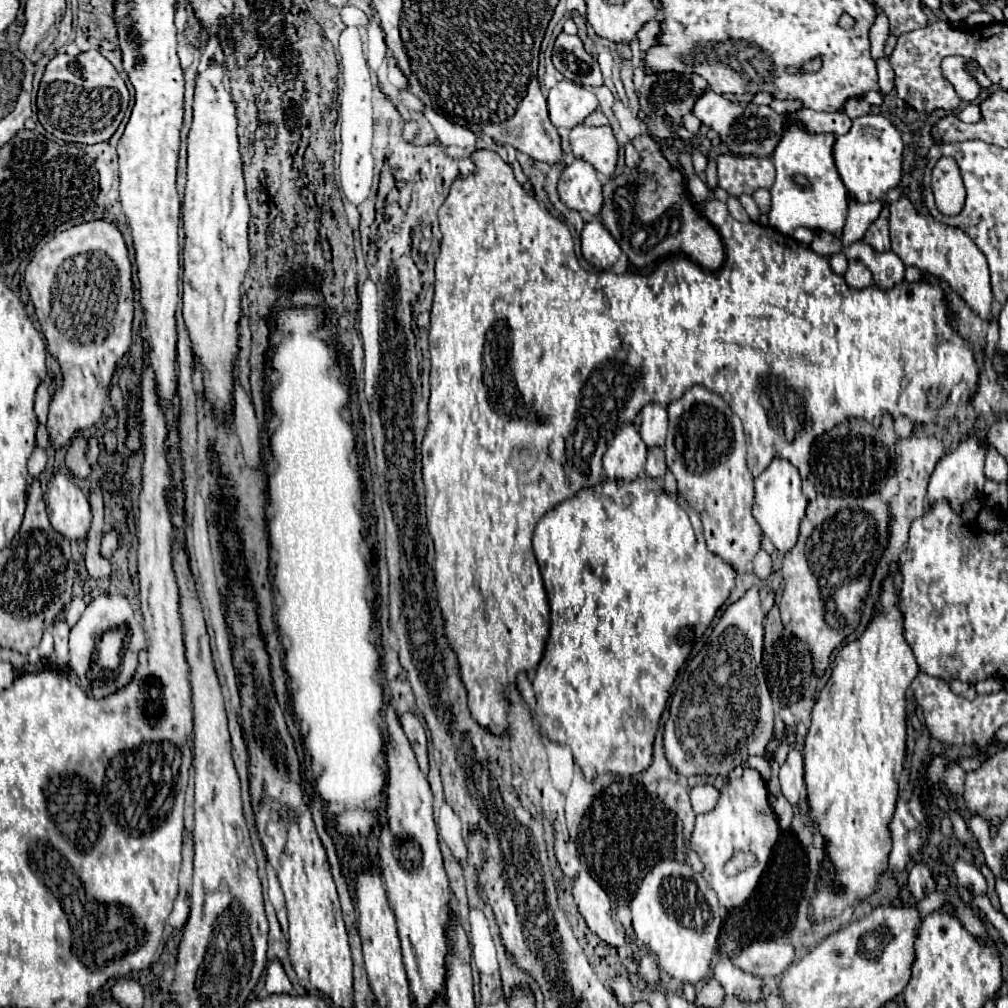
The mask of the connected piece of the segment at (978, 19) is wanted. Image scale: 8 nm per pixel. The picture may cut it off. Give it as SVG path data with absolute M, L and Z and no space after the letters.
M981 11L971 13L965 21L969 26L988 25L990 22L994 22L994 18L985 11Z

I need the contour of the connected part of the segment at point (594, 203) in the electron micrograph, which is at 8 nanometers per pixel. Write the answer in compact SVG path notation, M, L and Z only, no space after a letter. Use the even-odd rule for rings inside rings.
M582 159L568 163L558 179L558 195L568 209L596 215L602 205L602 181L594 165Z

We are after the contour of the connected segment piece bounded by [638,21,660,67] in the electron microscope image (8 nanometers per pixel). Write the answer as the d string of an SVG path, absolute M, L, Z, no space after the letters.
M650 21L638 31L638 41L640 41L640 51L642 51L638 67L644 67L644 57L646 57L648 49L658 43L658 35L660 35L660 23L658 21Z

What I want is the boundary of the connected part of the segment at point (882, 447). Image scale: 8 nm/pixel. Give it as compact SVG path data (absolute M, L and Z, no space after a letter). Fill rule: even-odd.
M886 415L882 425L874 429L864 419L850 419L820 435L810 451L810 479L820 495L864 497L878 493L896 473L896 433L894 419Z

